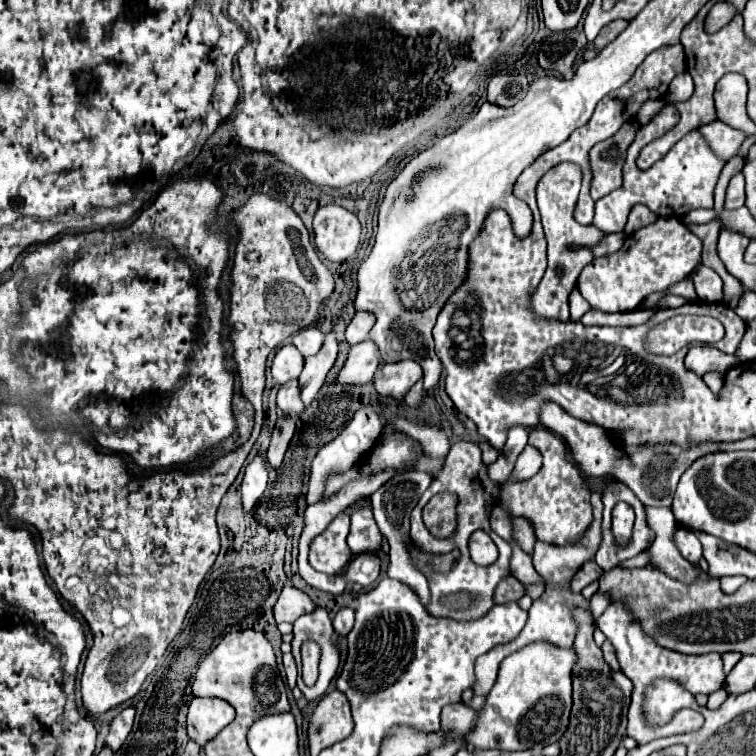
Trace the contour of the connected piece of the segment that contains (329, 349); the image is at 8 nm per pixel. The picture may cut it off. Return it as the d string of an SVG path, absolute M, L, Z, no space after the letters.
M330 332L330 334L326 334L322 350L316 356L306 358L304 370L302 370L300 378L298 378L300 398L302 398L304 406L312 404L318 390L326 382L326 376L328 376L328 372L332 370L332 366L336 362L336 354L338 354L338 342L336 342L334 332Z

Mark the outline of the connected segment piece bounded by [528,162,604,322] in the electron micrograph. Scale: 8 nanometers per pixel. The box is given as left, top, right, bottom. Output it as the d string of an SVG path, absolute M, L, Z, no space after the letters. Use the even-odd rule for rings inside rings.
M562 162L550 168L540 178L538 188L536 188L538 208L542 214L542 226L544 226L546 240L548 240L547 268L538 288L530 296L528 308L534 314L540 314L544 318L556 318L560 322L568 322L568 294L572 292L572 288L576 287L577 279L584 268L584 262L588 264L592 258L590 246L596 244L604 236L593 224L582 225L574 220L580 180L582 180L580 168L576 164Z

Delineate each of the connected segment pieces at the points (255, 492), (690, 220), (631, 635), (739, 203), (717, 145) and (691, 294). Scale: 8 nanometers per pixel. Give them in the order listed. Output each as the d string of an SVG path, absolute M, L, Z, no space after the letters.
M259 455L246 466L246 474L240 486L240 494L242 494L242 506L244 512L250 514L258 502L258 498L262 496L262 492L266 490L266 482L268 482L268 468L264 458Z
M692 210L690 214L686 214L682 218L682 222L684 224L704 224L704 222L710 222L714 216L716 216L716 212L712 212L712 210Z
M610 604L606 612L598 620L598 628L606 634L606 638L616 648L616 656L620 662L622 672L632 680L634 692L632 692L632 704L628 708L628 736L632 736L638 744L646 744L666 736L666 730L653 728L646 725L646 714L644 714L644 692L652 680L658 678L672 678L680 682L690 694L712 694L714 690L722 688L724 684L724 672L722 672L722 658L720 654L686 655L679 652L666 650L658 646L652 638L648 638L640 624L634 622L634 618L628 614L628 610L622 604Z
M738 172L736 176L732 176L732 180L728 184L726 208L734 210L734 208L742 208L742 206L744 206L744 174Z
M712 122L712 124L700 126L698 130L702 132L704 140L712 148L712 152L716 156L720 156L720 160L724 160L724 162L738 156L738 150L740 150L740 146L742 146L742 142L746 138L742 132L730 128L724 122Z
M686 276L684 280L680 280L680 282L676 282L676 284L672 284L670 288L668 288L668 294L674 294L674 296L684 296L688 302L694 302L698 296L696 296L696 292L694 292L694 284L692 284L692 280Z

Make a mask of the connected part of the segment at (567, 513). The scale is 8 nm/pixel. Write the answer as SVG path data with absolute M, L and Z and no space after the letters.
M534 428L530 432L530 446L538 448L544 456L544 466L536 476L526 482L502 486L500 502L504 502L512 516L524 516L532 522L536 538L548 544L576 544L584 538L584 532L592 524L590 488L584 482L584 474L572 460L572 454L562 438L548 432L546 428Z

